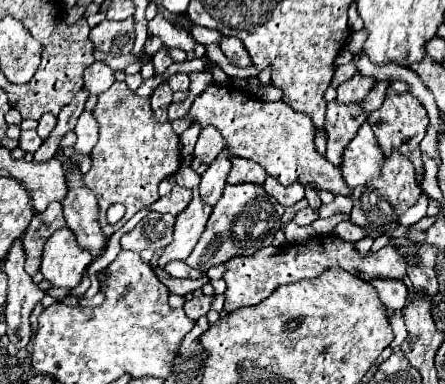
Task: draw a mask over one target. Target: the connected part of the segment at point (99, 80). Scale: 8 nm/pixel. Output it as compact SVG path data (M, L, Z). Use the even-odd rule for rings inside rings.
M95 61L93 65L89 65L83 73L85 79L85 89L89 91L89 95L99 95L103 91L107 91L113 85L113 69L109 65L105 65L103 61Z

